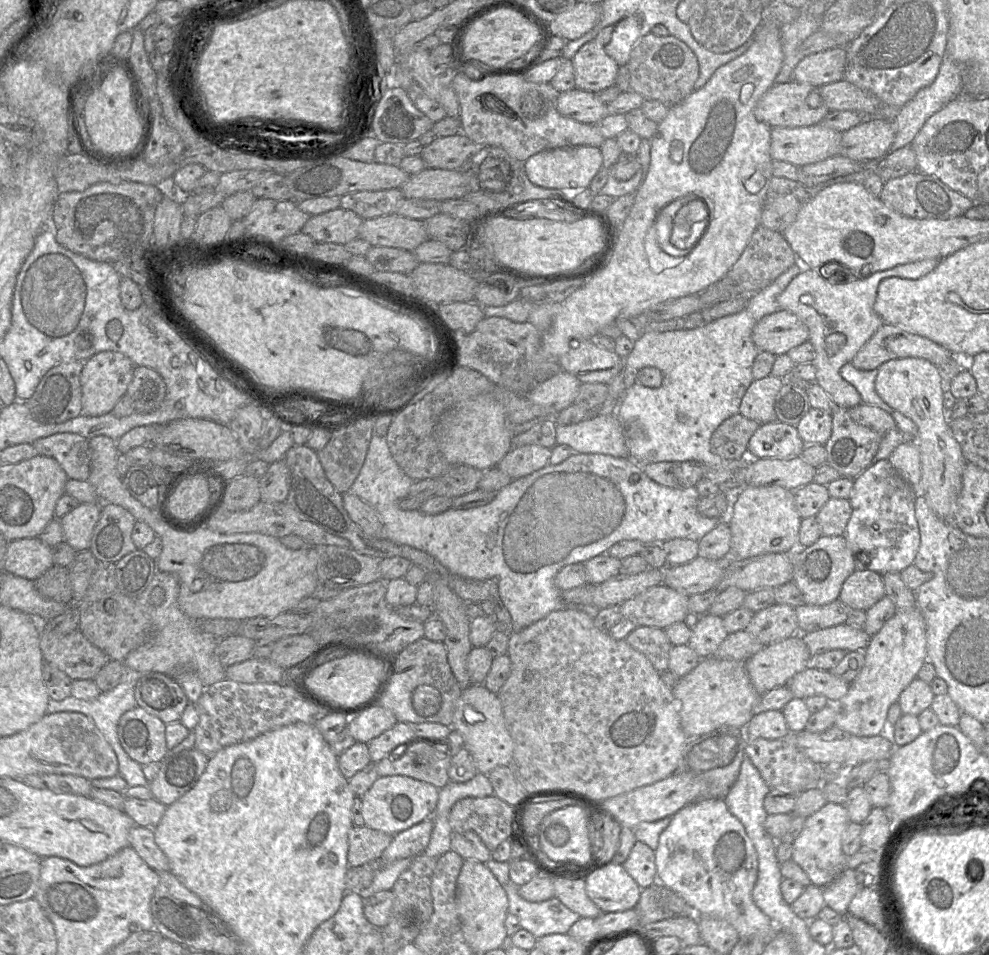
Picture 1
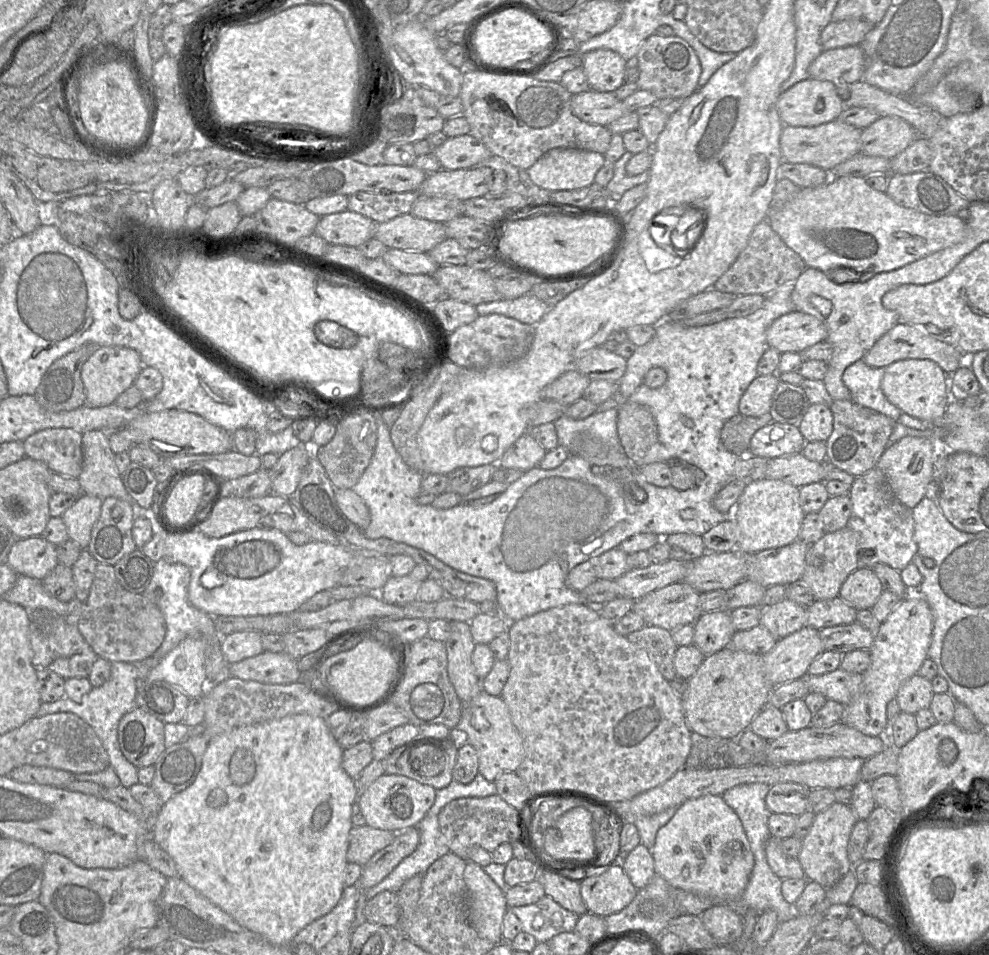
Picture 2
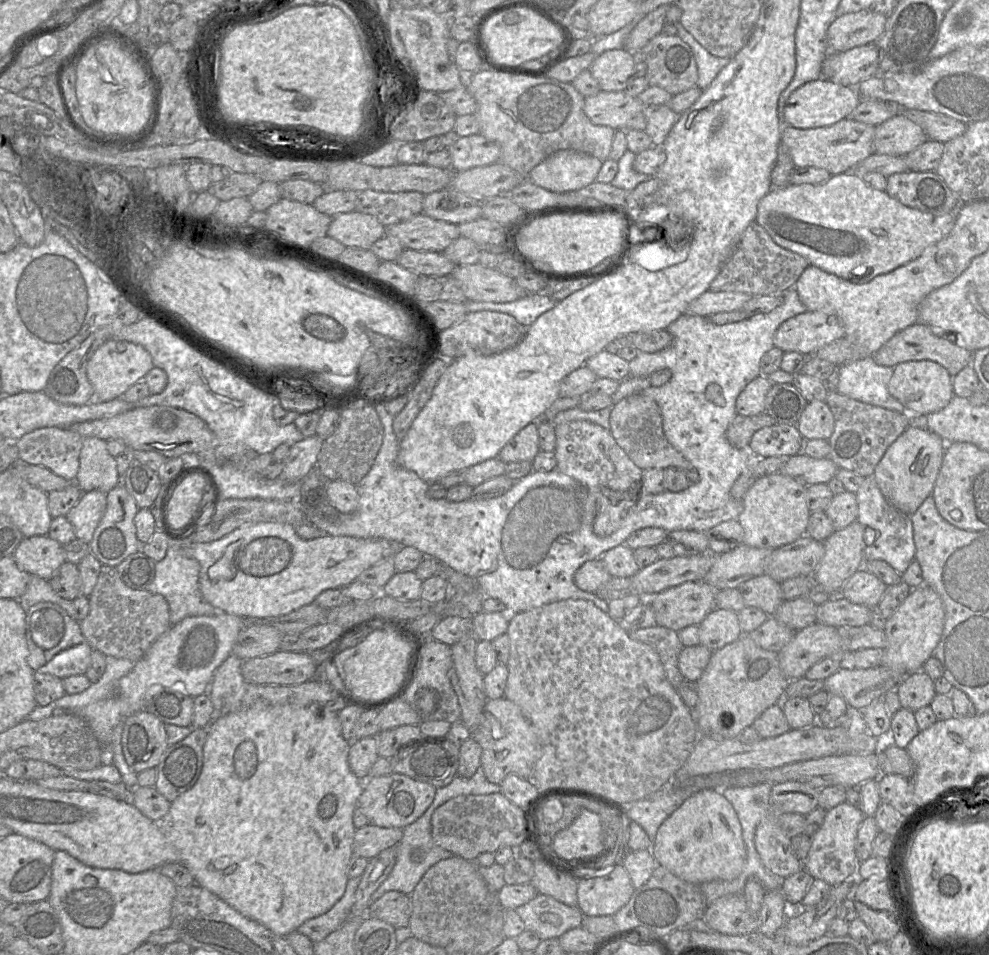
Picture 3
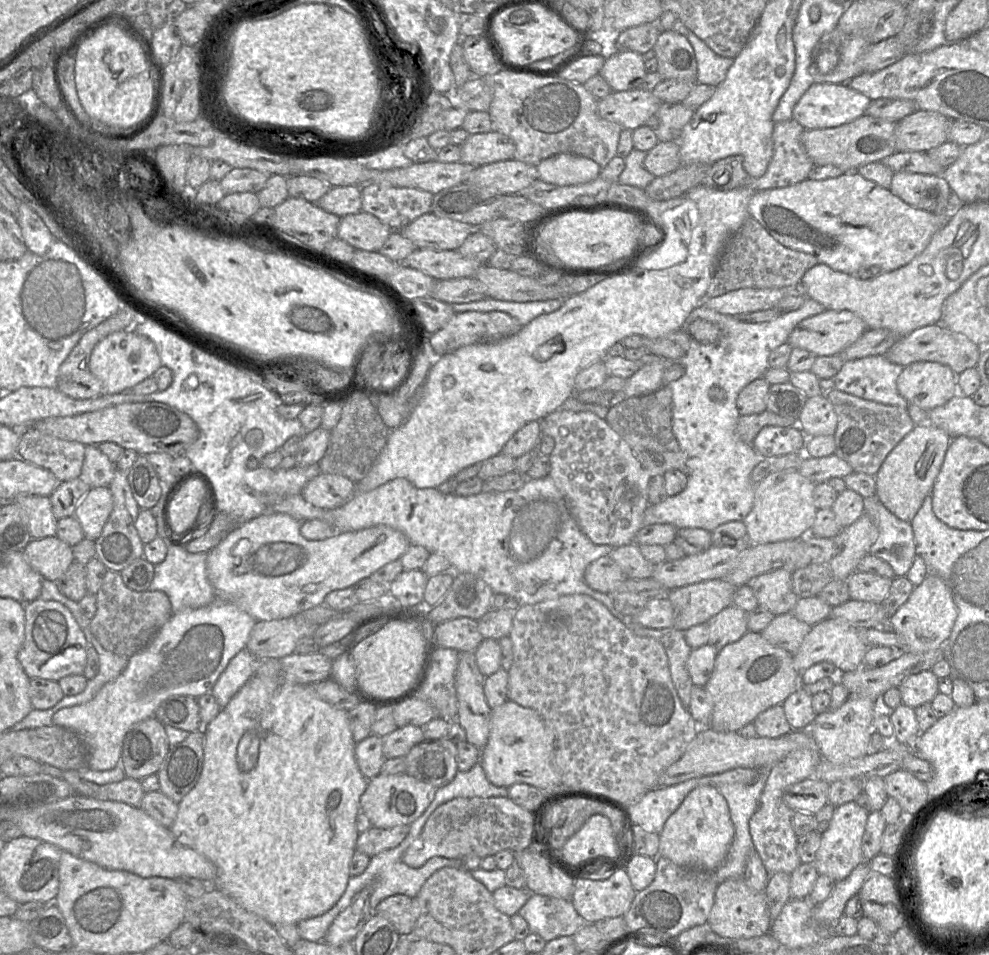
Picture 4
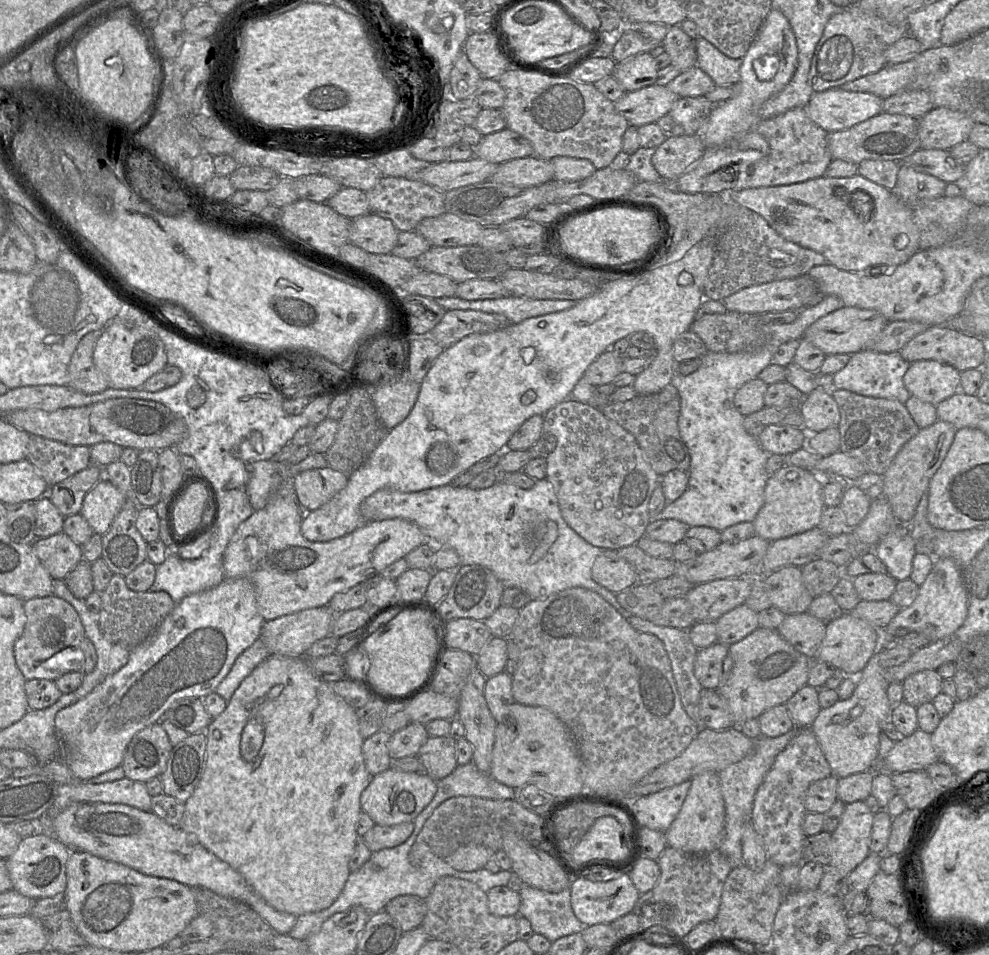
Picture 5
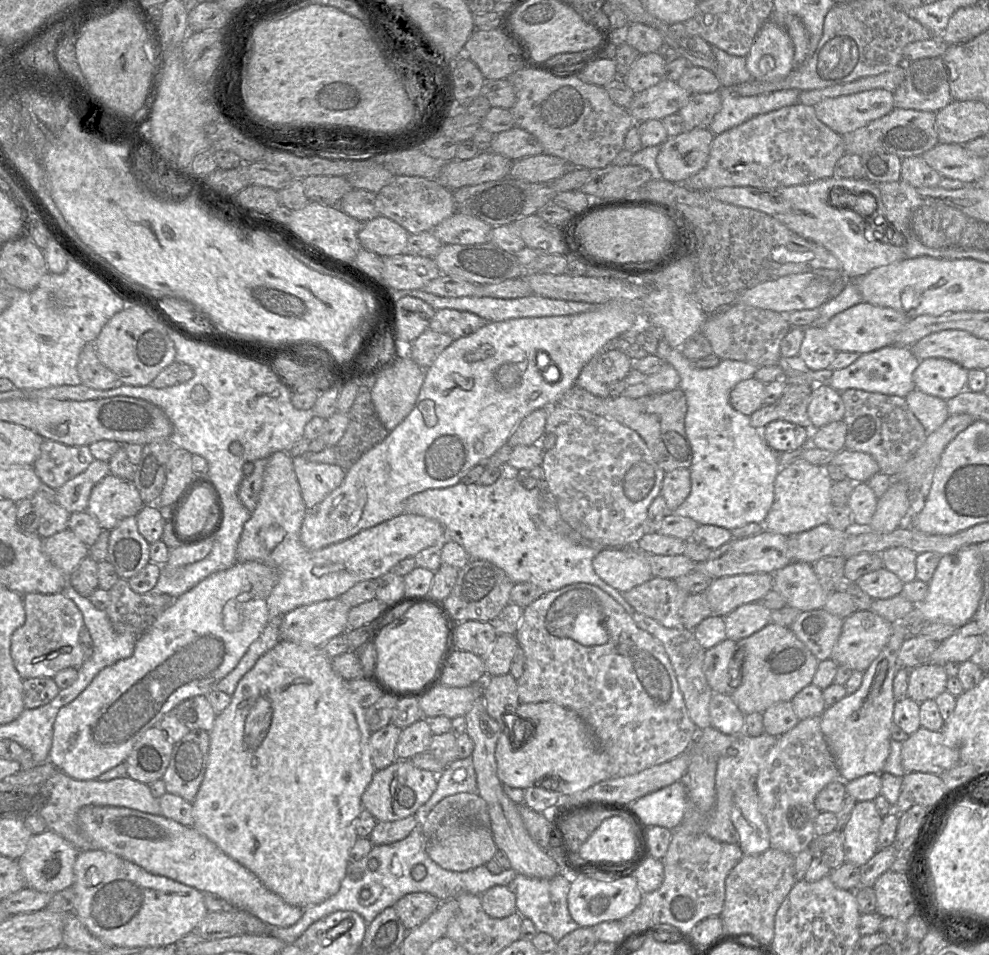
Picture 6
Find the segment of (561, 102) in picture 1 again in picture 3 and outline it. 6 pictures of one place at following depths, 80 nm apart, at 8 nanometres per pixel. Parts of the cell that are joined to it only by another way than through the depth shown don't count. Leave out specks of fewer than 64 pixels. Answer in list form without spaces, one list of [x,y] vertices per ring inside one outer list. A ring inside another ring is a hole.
[[[600,91],[587,96],[583,110],[590,121],[618,129],[625,129],[627,122],[644,109],[643,103],[624,91]]]

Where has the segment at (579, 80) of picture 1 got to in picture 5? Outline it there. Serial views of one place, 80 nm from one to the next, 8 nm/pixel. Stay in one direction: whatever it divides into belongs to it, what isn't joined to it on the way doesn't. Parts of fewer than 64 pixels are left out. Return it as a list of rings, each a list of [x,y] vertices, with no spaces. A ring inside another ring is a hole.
[[[643,52],[616,63],[612,76],[627,92],[655,84],[658,71],[655,58]]]

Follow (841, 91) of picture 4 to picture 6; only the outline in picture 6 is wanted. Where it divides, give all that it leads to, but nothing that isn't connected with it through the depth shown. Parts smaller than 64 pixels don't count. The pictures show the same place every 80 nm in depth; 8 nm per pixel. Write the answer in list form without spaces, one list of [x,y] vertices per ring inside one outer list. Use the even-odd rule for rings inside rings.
[[[872,89],[825,98],[814,105],[814,109],[822,123],[844,135],[890,113],[894,109],[893,92]]]

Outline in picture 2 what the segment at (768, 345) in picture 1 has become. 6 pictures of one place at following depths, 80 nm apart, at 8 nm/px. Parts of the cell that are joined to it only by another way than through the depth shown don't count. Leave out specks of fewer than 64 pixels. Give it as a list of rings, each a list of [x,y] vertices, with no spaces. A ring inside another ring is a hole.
[[[792,311],[777,318],[766,332],[770,347],[780,353],[797,352],[826,340],[826,326],[816,317]]]

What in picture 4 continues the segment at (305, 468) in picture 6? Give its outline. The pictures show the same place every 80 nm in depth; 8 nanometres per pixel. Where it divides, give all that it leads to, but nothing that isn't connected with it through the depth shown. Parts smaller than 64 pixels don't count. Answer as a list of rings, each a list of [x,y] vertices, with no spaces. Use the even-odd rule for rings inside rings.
[[[320,473],[305,485],[300,494],[315,507],[335,509],[353,497],[355,485],[344,476]]]

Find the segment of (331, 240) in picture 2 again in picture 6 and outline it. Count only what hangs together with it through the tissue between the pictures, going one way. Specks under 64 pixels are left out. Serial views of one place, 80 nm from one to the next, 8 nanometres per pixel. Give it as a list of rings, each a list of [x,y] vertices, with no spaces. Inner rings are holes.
[[[379,215],[362,224],[358,239],[362,248],[383,257],[404,253],[409,235],[397,222]]]

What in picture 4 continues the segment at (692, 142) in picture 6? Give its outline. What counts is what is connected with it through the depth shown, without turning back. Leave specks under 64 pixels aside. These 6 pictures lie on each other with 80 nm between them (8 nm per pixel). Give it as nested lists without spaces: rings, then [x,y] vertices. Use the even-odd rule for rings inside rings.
[[[676,140],[658,142],[647,151],[644,159],[644,167],[655,177],[674,172],[682,165],[679,142]]]

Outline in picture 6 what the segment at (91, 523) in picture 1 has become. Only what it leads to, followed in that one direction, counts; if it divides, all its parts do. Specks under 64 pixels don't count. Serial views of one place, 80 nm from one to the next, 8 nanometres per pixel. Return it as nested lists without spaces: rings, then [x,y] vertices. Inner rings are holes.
[[[109,473],[93,487],[86,511],[96,519],[102,530],[110,531],[124,518],[136,516],[144,505],[133,481]]]

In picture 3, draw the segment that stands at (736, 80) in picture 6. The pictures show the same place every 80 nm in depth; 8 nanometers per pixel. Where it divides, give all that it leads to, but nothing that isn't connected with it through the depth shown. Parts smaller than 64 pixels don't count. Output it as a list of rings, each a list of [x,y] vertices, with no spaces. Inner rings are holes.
[[[677,22],[674,25],[677,29],[677,35],[693,50],[698,68],[696,86],[701,90],[705,90],[716,78],[721,69],[731,62],[731,58],[722,58],[712,55],[683,27],[680,22]]]

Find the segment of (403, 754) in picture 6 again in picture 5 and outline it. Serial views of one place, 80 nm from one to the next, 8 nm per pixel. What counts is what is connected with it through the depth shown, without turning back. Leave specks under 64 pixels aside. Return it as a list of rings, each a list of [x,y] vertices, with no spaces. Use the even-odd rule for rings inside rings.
[[[409,723],[403,729],[391,734],[387,744],[388,754],[392,761],[406,756],[417,756],[428,737],[423,724]]]

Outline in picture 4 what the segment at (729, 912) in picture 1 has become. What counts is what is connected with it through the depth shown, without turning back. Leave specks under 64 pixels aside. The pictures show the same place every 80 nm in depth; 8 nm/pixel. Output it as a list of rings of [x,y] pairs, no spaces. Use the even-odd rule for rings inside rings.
[[[702,785],[693,789],[667,819],[660,835],[658,856],[678,866],[714,872],[724,861],[734,838],[728,802],[719,787]]]

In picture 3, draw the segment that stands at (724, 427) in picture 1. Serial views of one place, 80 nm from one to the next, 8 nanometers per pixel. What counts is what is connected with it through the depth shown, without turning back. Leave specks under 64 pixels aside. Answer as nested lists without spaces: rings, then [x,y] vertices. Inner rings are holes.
[[[766,412],[754,416],[737,414],[727,426],[725,437],[732,447],[739,450],[749,450],[754,433],[763,427],[774,424],[776,421]]]

